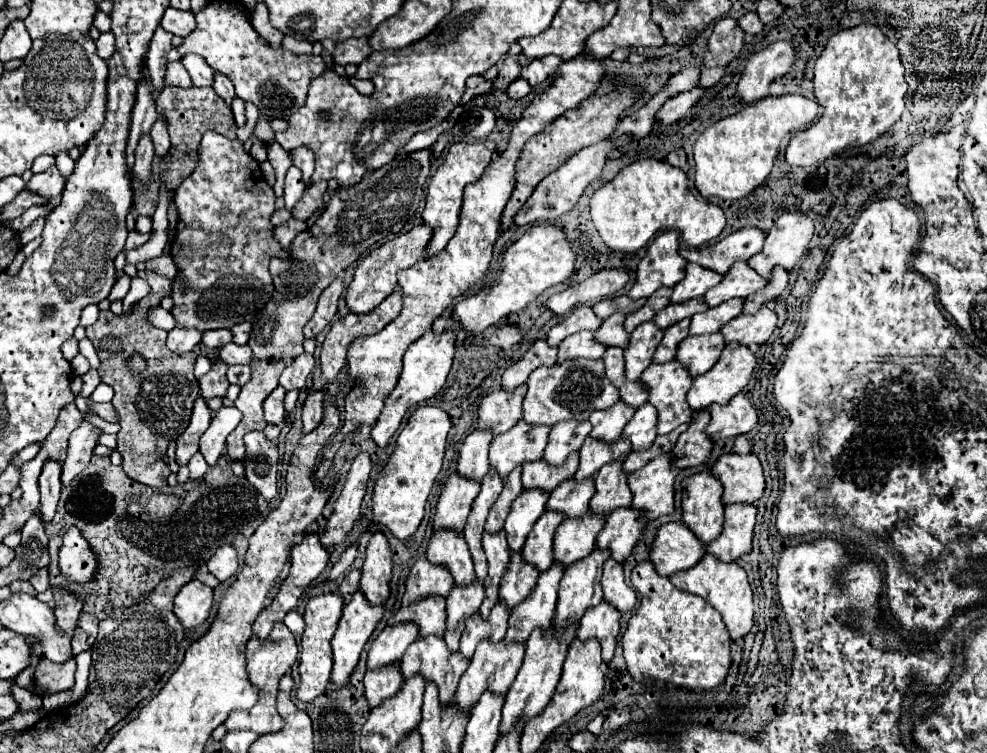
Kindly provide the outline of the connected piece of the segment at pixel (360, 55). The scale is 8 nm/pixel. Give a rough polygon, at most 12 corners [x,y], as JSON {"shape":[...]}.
{"shape":[[368,38],[336,44],[336,64],[360,64],[372,54]]}

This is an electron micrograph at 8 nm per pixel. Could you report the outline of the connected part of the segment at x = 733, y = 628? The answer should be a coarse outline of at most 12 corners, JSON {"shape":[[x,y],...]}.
{"shape":[[704,554],[670,582],[722,614],[732,640],[752,630],[748,574]]}

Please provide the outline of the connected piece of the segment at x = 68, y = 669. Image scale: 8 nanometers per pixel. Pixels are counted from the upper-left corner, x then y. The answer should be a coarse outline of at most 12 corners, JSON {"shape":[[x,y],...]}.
{"shape":[[41,656],[15,681],[33,694],[72,688],[74,658],[52,664]]}

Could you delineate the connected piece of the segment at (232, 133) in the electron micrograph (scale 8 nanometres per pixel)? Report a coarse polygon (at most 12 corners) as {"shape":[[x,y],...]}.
{"shape":[[210,86],[162,88],[158,112],[176,148],[162,176],[176,188],[196,168],[206,130],[232,140],[232,108]]}

